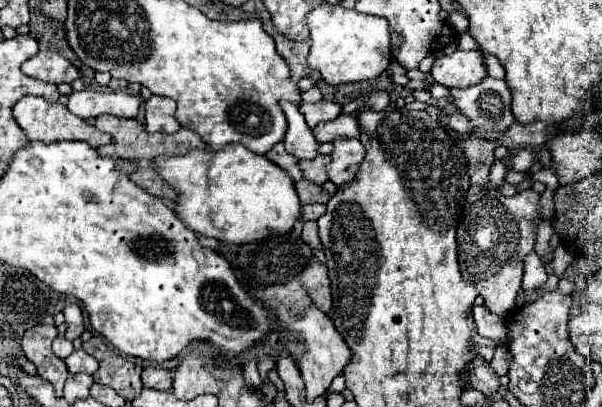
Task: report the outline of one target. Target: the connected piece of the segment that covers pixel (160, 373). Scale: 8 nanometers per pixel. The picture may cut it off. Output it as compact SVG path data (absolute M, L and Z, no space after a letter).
M144 368L142 370L142 382L148 388L156 388L156 390L170 390L172 388L172 370L166 368Z

